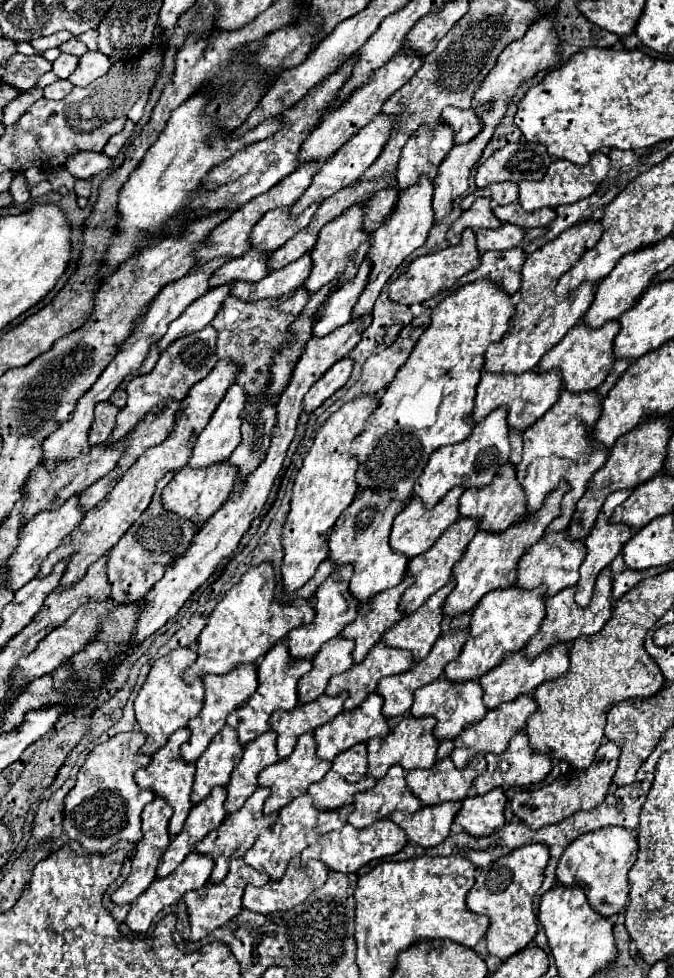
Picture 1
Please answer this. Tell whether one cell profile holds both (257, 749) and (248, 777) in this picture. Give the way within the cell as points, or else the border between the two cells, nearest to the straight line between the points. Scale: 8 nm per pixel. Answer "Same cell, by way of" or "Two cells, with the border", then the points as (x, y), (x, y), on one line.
Same cell, by way of (247, 763)

